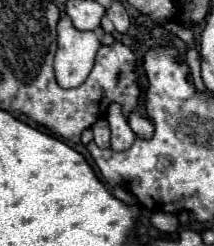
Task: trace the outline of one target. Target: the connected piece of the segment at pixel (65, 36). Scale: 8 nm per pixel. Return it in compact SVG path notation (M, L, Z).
M65 16L57 26L55 76L61 88L75 88L91 72L101 42L94 31L79 31Z

